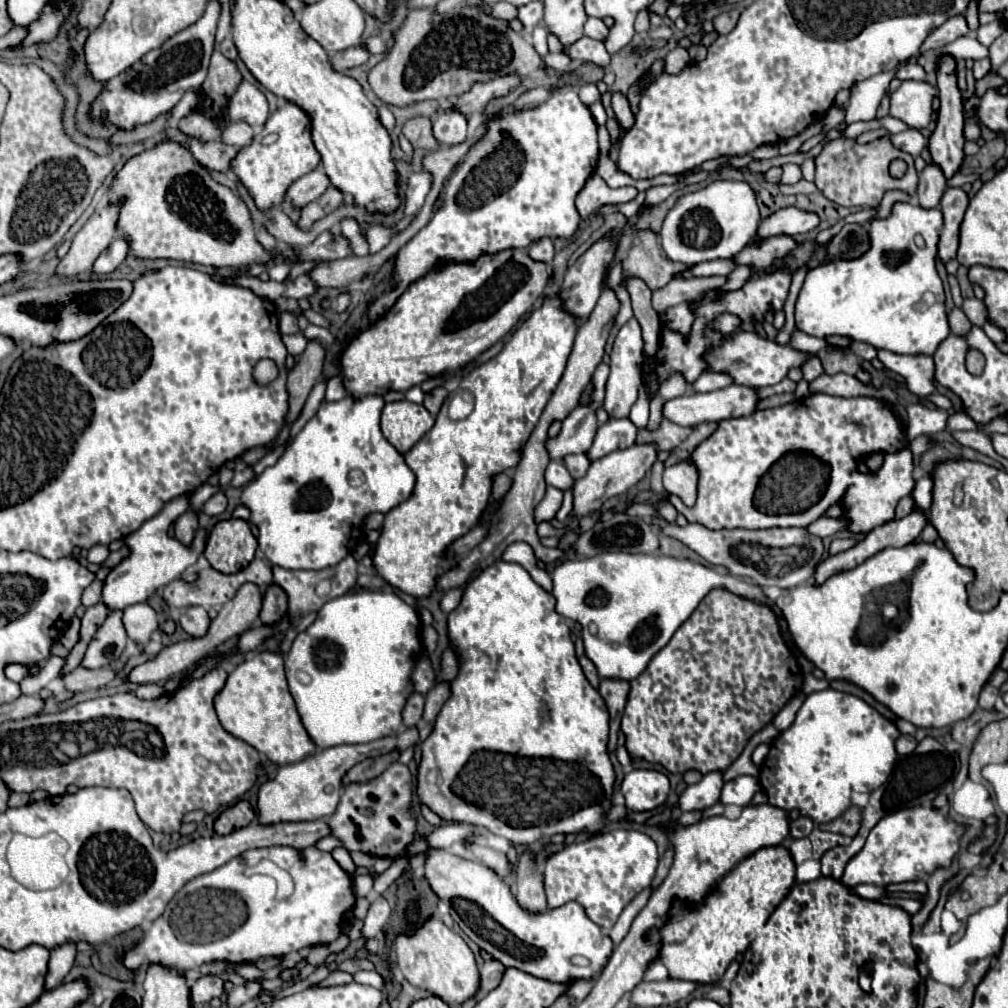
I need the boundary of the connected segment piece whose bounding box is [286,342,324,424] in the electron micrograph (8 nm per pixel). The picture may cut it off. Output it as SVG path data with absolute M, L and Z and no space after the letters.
M308 342L304 354L298 358L296 366L288 374L286 388L290 396L288 398L290 408L286 414L286 424L292 424L298 418L312 386L322 374L322 362L324 362L324 348L318 342Z

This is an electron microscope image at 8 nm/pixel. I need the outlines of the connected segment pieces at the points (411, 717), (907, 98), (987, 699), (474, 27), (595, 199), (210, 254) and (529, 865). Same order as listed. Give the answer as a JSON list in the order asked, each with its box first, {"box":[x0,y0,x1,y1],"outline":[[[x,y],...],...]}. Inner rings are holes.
[{"box":[402,692,424,728],"outline":[[[414,692],[414,694],[408,698],[408,702],[406,702],[406,706],[404,706],[404,712],[402,712],[404,724],[406,724],[408,728],[418,726],[418,722],[422,720],[422,712],[424,712],[424,696],[418,694],[418,692]]]},{"box":[890,80,936,128],"outline":[[[906,80],[890,94],[890,116],[900,118],[910,128],[926,128],[932,121],[930,111],[936,86],[918,80]]]},{"box":[980,684,998,710],"outline":[[[986,684],[984,690],[982,690],[982,694],[980,694],[980,706],[982,706],[984,710],[994,710],[996,698],[998,698],[998,688]]]},{"box":[368,6,542,106],"outline":[[[462,6],[456,14],[436,14],[428,8],[412,10],[392,36],[392,50],[370,70],[368,82],[384,104],[394,106],[408,106],[428,98],[456,98],[470,90],[474,82],[510,74],[528,76],[542,64],[534,46],[516,34],[508,22],[492,18],[478,6]]]},{"box":[576,174,638,218],"outline":[[[592,174],[586,186],[582,188],[582,192],[576,196],[576,208],[582,218],[588,218],[596,208],[604,204],[624,204],[634,200],[636,196],[638,196],[638,190],[634,186],[612,190],[598,174]]]},{"box":[110,140,272,268],"outline":[[[162,140],[156,146],[128,160],[116,176],[110,202],[116,202],[120,198],[126,198],[126,202],[120,212],[118,230],[126,234],[126,238],[130,240],[130,254],[138,258],[174,258],[214,268],[238,268],[256,262],[266,262],[272,258],[272,252],[266,252],[256,240],[256,228],[250,220],[246,204],[230,188],[214,182],[208,170],[200,166],[192,158],[192,154],[176,142]]]},{"box":[516,854,546,914],"outline":[[[524,854],[518,862],[518,882],[516,882],[516,902],[534,914],[546,912],[546,894],[544,894],[544,880],[538,868],[534,866],[534,856]]]}]

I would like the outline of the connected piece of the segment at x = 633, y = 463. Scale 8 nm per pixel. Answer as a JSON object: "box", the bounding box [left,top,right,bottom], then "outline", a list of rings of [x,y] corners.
{"box":[574,444,658,516],"outline":[[[634,444],[624,450],[616,450],[600,460],[594,460],[588,468],[588,474],[574,482],[574,514],[584,516],[592,510],[598,510],[608,498],[616,494],[626,494],[636,482],[644,478],[644,474],[658,460],[656,444]]]}

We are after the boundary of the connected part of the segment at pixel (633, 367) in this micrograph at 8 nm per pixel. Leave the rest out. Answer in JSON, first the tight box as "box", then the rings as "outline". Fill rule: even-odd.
{"box":[604,318,644,418],"outline":[[[630,318],[616,334],[614,346],[610,352],[610,378],[606,384],[606,400],[604,410],[610,414],[610,418],[626,418],[630,414],[632,404],[638,400],[638,390],[644,378],[644,370],[640,360],[644,358],[644,340],[642,340],[642,328],[636,318]]]}

